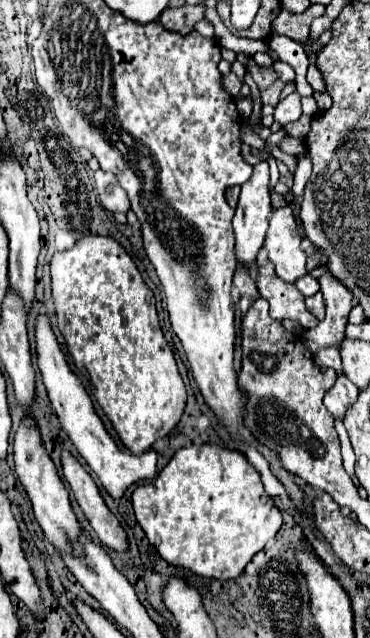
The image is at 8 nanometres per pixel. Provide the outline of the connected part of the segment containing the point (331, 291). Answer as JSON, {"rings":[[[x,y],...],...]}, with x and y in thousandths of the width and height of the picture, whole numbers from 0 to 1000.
{"rings":[[[886,425],[859,434],[859,444],[881,472],[881,497],[849,516],[832,516],[816,525],[822,541],[843,553],[886,541],[919,544],[941,506],[941,491],[951,484],[951,469],[957,469],[951,459]]]}

